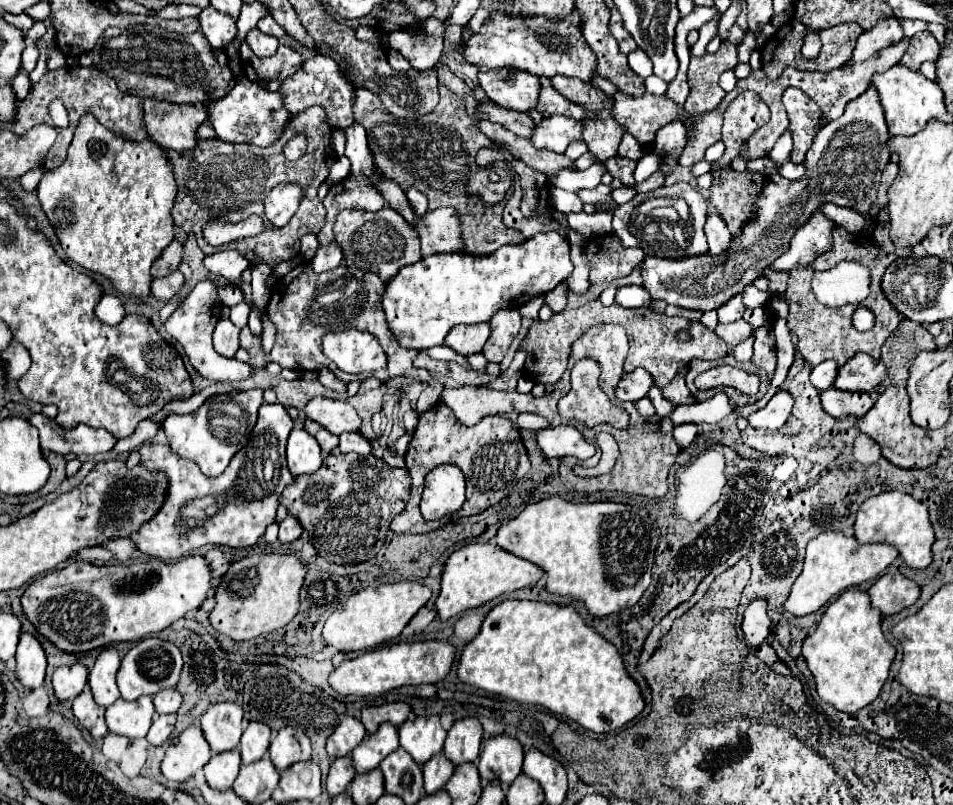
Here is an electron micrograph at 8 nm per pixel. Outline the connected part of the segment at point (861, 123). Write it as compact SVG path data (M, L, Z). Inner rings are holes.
M869 87L863 95L849 101L845 113L839 119L829 121L819 129L811 149L807 151L807 173L799 181L787 181L779 175L771 175L757 199L759 217L749 223L739 239L731 239L731 247L721 255L701 255L691 259L659 259L647 255L641 265L643 287L653 299L665 301L675 307L709 311L723 305L735 293L741 293L745 285L753 283L779 255L789 249L789 241L797 227L801 227L821 203L831 201L841 207L855 209L861 215L869 215L877 189L881 183L881 171L889 163L887 125L879 95Z

